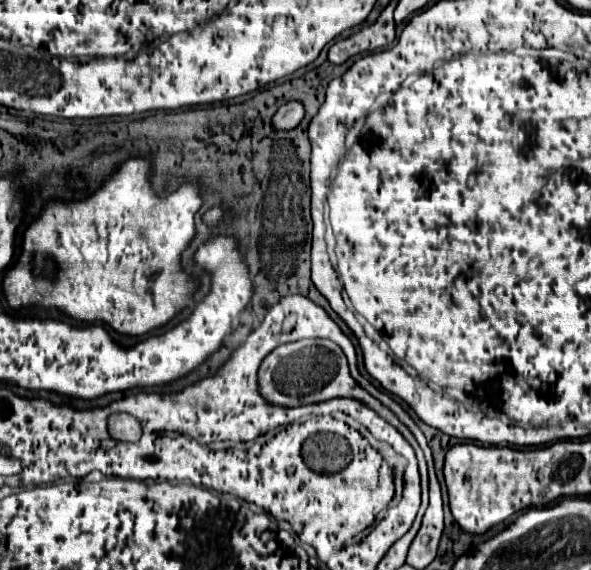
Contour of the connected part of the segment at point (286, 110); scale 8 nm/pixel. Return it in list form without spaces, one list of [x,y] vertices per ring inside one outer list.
[[[286,102],[284,106],[280,106],[280,110],[274,116],[274,128],[294,128],[296,124],[300,124],[300,120],[304,118],[306,110],[302,106],[302,102]]]

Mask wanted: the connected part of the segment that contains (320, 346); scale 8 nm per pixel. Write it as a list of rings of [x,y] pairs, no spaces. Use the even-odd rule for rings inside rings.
[[[308,338],[278,346],[264,358],[258,372],[258,382],[260,382],[260,392],[264,392],[264,396],[268,396],[272,404],[280,406],[304,406],[338,396],[350,396],[358,398],[364,404],[370,404],[374,410],[386,408],[380,400],[376,400],[352,378],[346,354],[338,344],[326,338]]]

